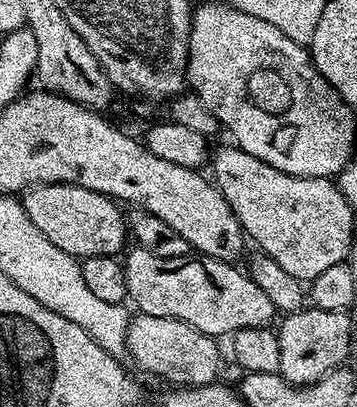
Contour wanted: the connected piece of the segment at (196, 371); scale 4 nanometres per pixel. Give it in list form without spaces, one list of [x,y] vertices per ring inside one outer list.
[[[138,313],[130,317],[127,328],[127,340],[125,349],[128,357],[133,357],[133,362],[141,370],[154,374],[157,378],[166,378],[173,382],[174,387],[184,388],[186,386],[212,386],[218,381],[217,369],[221,366],[221,350],[217,347],[218,339],[211,335],[204,334],[191,324],[184,323],[179,319],[164,319],[163,316],[147,316]]]

